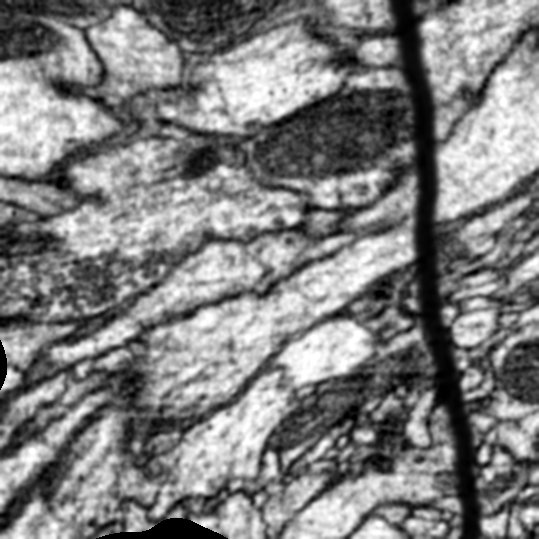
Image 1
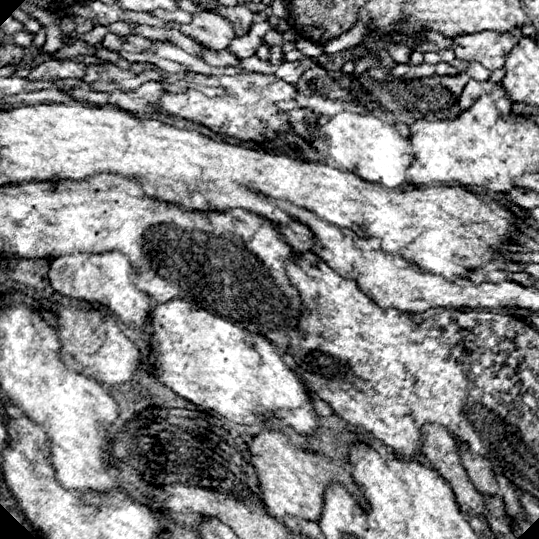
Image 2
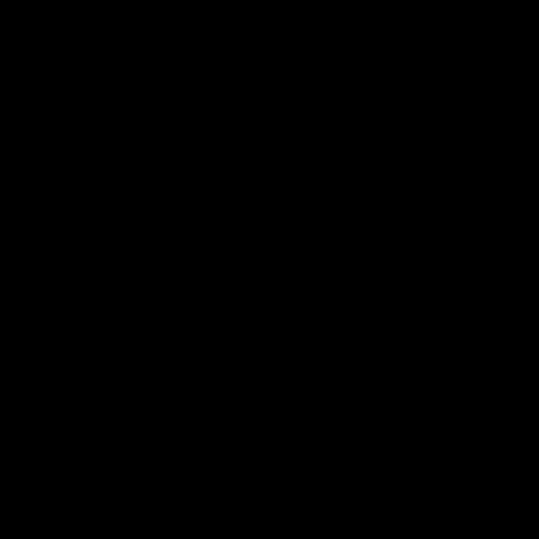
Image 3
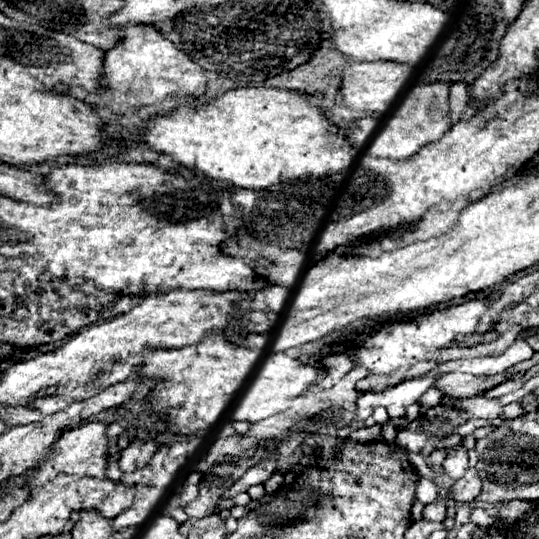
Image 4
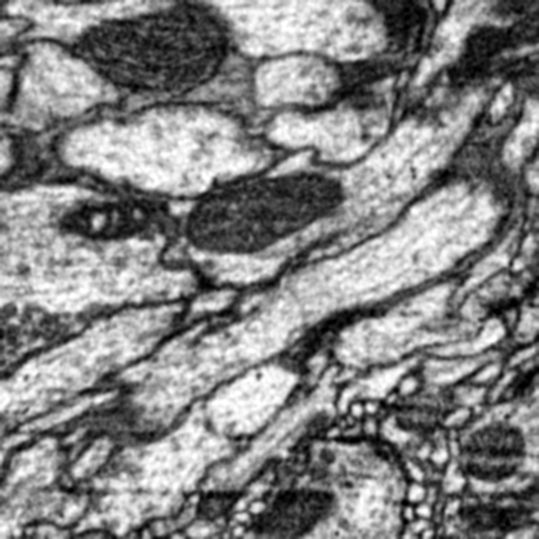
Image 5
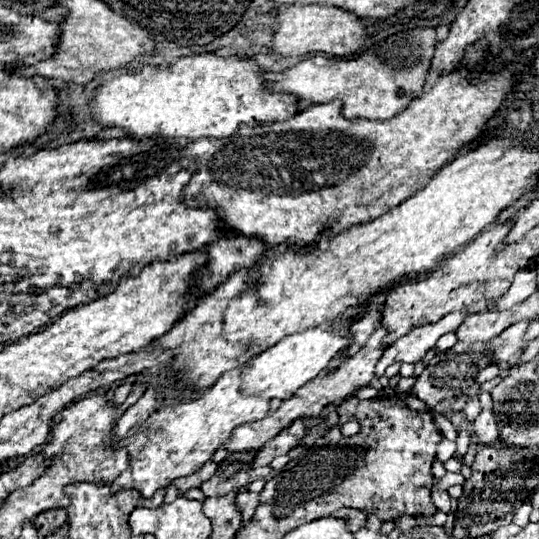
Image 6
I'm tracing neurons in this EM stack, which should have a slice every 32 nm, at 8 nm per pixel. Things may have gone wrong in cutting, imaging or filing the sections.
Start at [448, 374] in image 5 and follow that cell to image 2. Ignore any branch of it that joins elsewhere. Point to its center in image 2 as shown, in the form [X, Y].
[223, 58]

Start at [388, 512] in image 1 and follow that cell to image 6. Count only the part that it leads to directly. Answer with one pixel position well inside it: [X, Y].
[356, 520]

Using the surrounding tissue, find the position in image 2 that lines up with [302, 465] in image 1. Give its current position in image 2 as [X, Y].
[452, 66]

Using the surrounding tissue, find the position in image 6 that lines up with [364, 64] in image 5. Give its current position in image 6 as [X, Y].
[397, 20]

